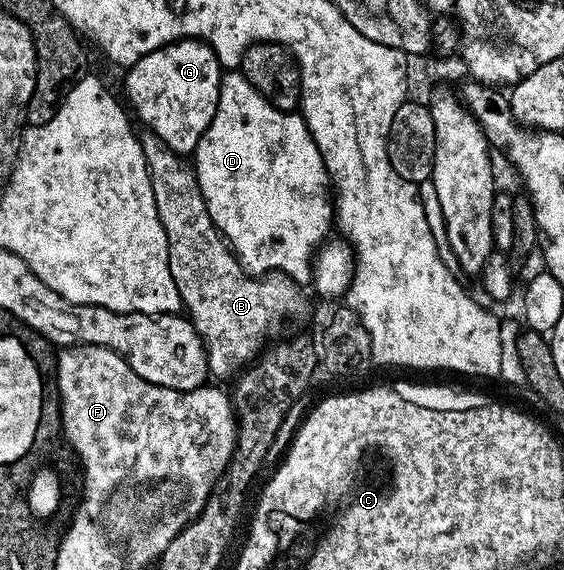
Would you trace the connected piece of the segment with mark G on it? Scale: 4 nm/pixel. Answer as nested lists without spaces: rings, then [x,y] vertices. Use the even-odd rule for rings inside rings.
[[[181,40],[177,44],[165,45],[144,55],[136,64],[125,70],[126,97],[131,105],[129,108],[132,113],[134,108],[133,116],[138,116],[146,124],[145,128],[155,133],[174,153],[193,154],[194,148],[200,143],[204,131],[208,131],[218,110],[223,72],[222,64],[216,59],[212,47],[205,41]]]

